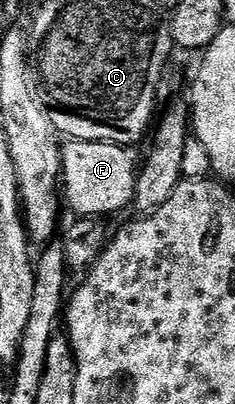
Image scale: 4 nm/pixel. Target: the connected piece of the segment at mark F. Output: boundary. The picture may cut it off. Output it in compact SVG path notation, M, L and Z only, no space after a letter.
M76 139L67 141L62 148L62 188L66 198L77 217L86 220L108 218L124 208L131 207L136 197L136 175L138 164L135 163L132 152L123 146L114 145L112 142L88 142Z

